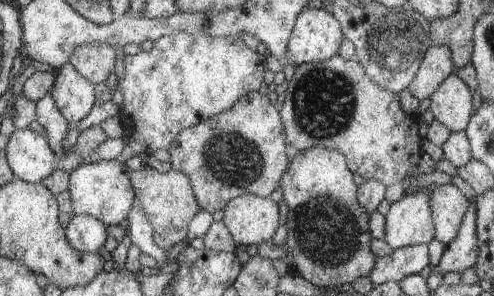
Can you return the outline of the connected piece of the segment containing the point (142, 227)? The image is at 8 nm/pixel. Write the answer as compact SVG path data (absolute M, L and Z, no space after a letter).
M135 196L135 206L131 206L130 216L127 220L129 220L128 236L131 238L132 244L137 245L141 249L141 253L154 258L157 266L169 264L167 251L155 245L153 228L141 210L138 196Z

